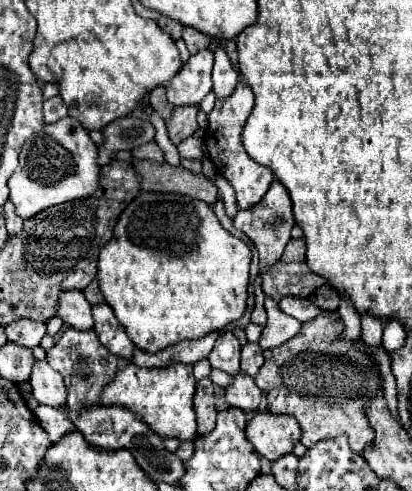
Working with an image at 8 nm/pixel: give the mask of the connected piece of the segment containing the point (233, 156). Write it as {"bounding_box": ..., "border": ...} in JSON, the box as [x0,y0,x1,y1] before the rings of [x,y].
{"bounding_box":[206,79,274,209],"border":[[[244,79],[238,81],[236,89],[232,91],[232,95],[224,97],[224,99],[216,99],[216,105],[212,109],[212,113],[208,115],[208,129],[206,129],[206,149],[210,159],[214,161],[216,169],[232,183],[232,187],[236,189],[236,199],[238,199],[238,207],[246,209],[250,205],[256,205],[262,195],[266,195],[270,183],[274,181],[274,175],[268,167],[256,163],[244,149],[242,145],[242,129],[244,123],[252,111],[254,105],[254,93],[248,87],[248,83]]]}

